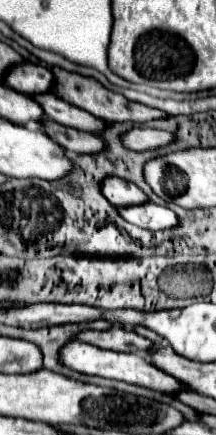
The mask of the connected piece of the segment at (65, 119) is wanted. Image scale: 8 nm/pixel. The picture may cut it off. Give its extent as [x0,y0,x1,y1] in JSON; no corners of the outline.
[33,93,107,133]

